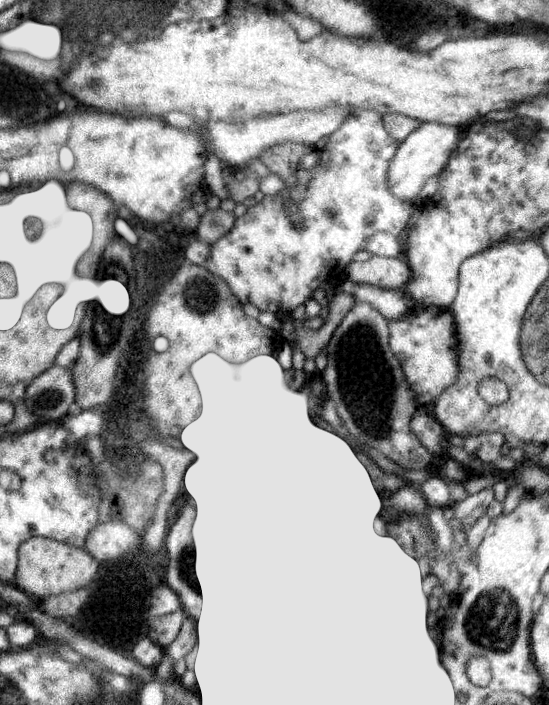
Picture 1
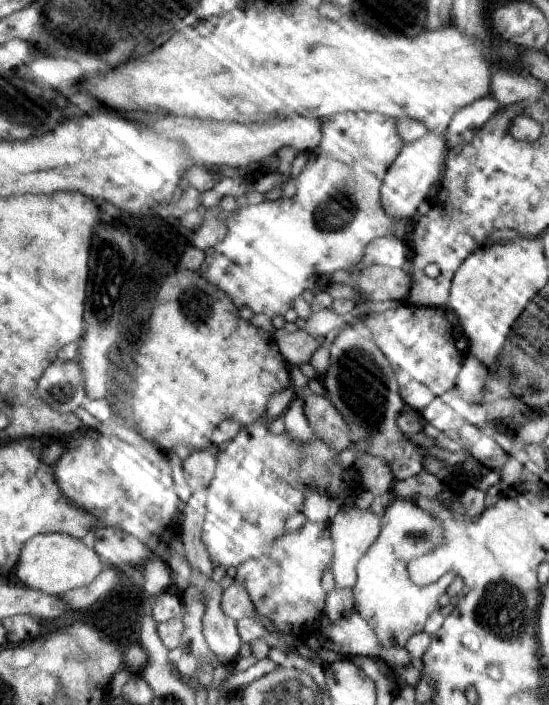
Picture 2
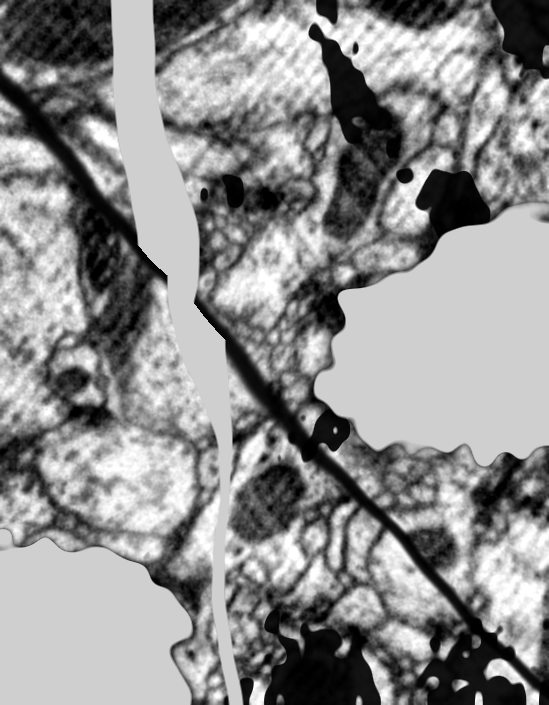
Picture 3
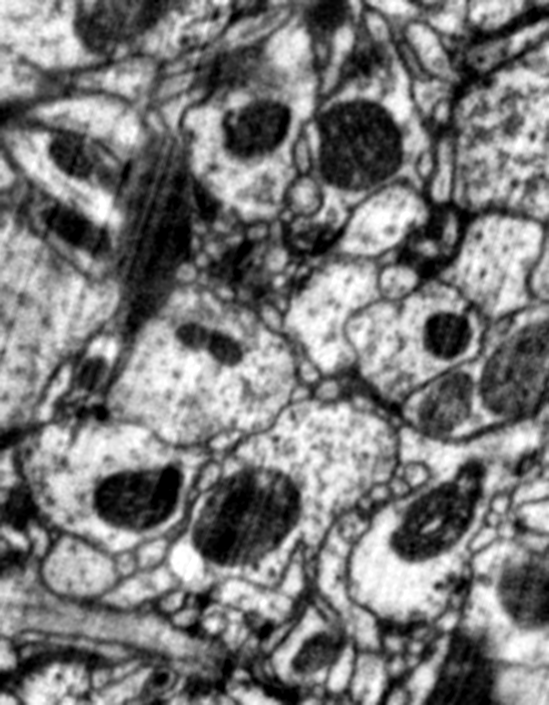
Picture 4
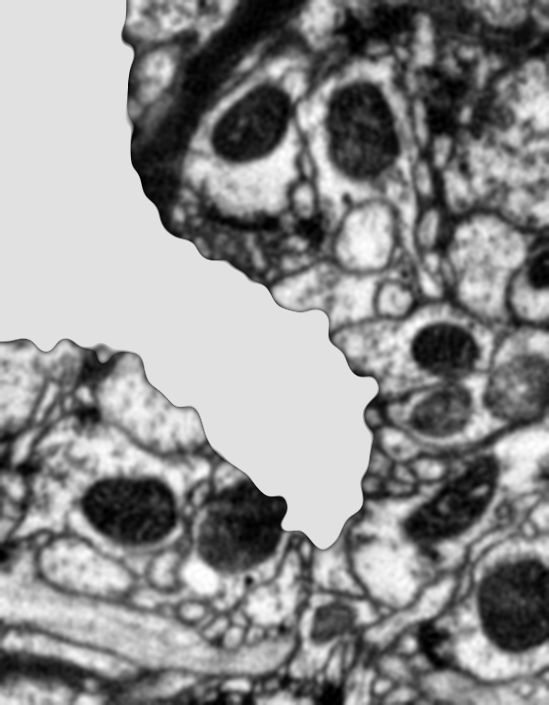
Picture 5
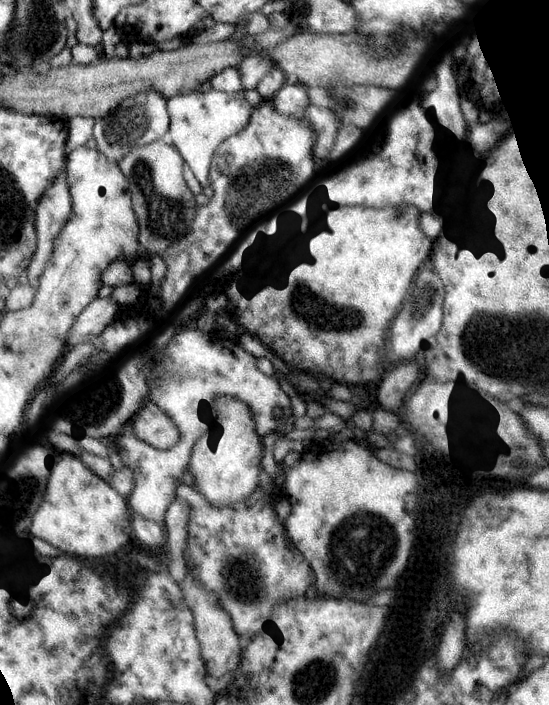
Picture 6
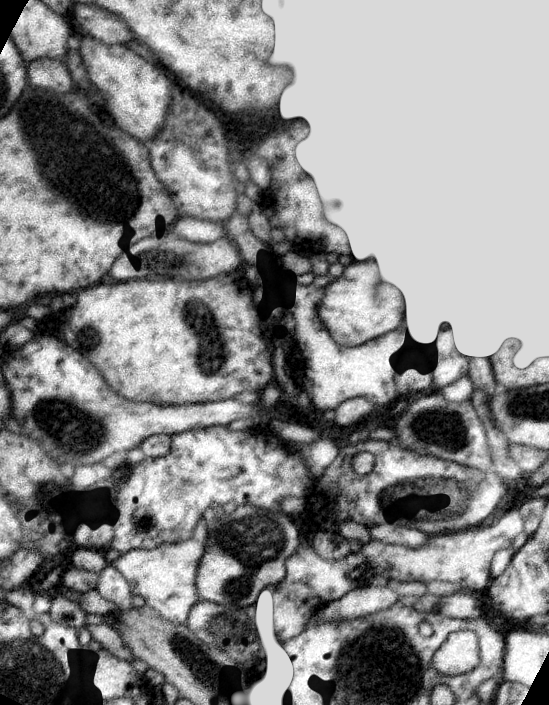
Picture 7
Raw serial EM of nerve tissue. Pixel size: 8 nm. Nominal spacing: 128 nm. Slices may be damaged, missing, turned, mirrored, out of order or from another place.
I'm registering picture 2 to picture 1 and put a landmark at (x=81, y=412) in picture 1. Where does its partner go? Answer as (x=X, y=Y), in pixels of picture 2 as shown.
(x=85, y=408)

